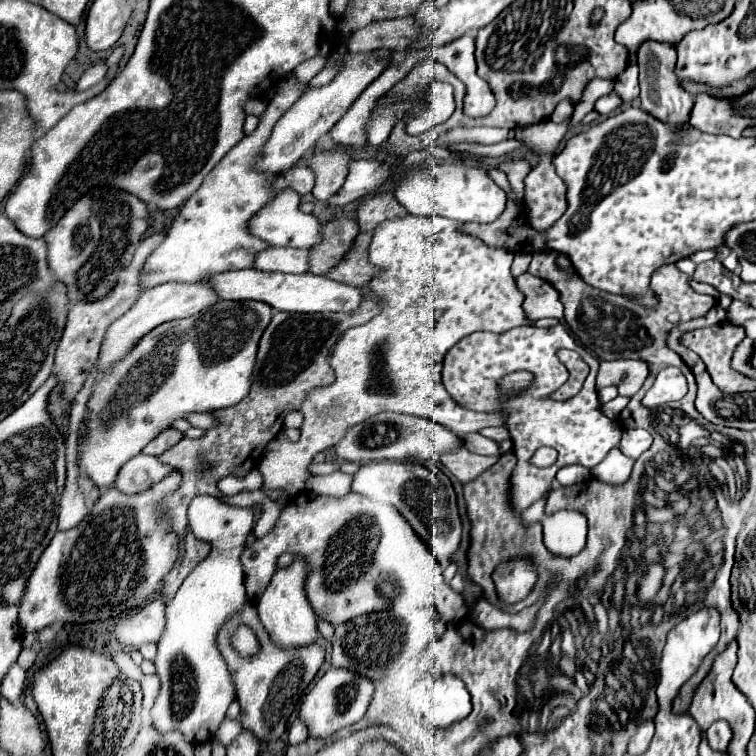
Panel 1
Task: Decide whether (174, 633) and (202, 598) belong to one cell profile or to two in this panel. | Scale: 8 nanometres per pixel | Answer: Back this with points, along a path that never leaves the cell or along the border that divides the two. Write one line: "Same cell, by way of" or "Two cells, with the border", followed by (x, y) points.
Same cell, by way of (192, 616)

